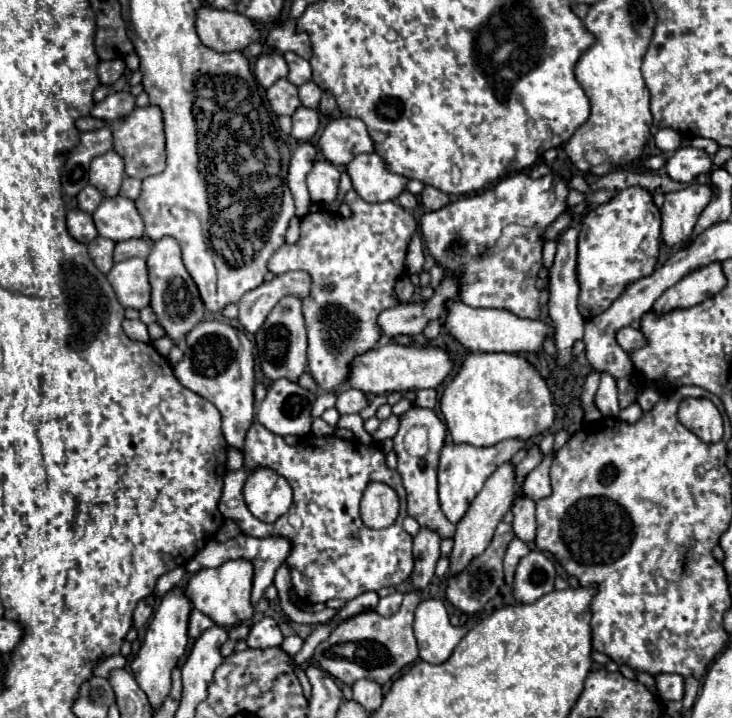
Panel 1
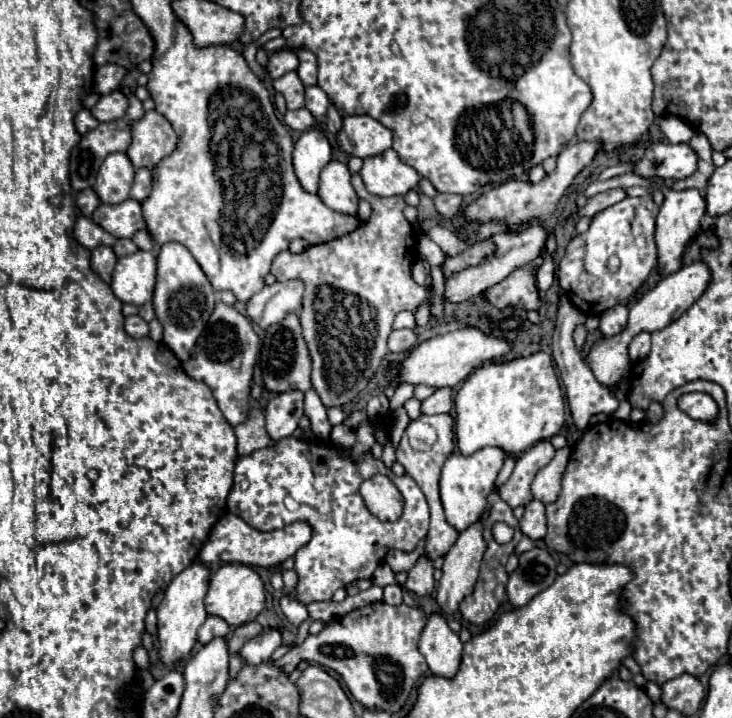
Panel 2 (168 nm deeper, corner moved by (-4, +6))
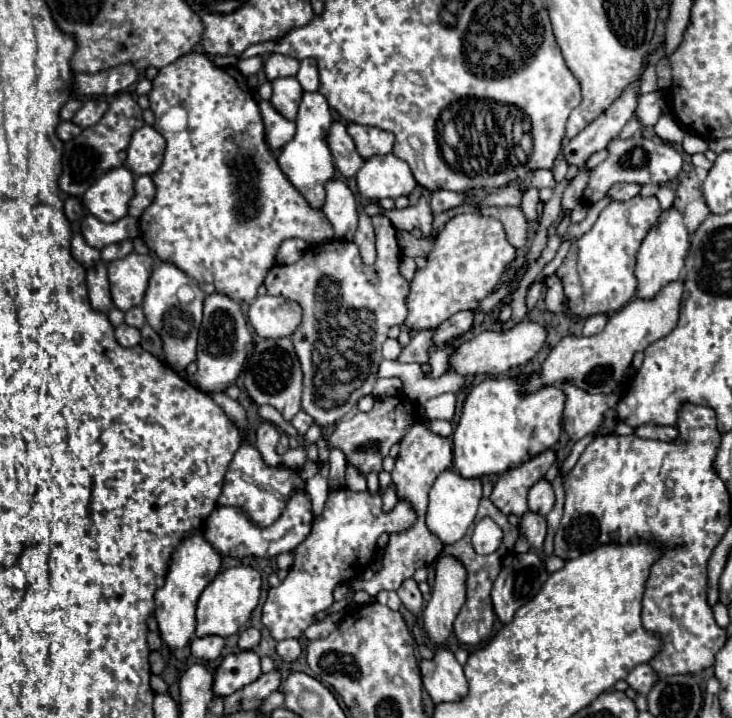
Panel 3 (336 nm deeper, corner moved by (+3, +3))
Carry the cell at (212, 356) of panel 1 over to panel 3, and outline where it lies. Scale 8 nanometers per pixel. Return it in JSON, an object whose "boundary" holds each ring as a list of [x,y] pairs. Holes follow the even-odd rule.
{"boundary":[[[211,293],[203,301],[203,325],[197,347],[197,373],[189,379],[203,391],[225,391],[241,373],[247,355],[253,351],[253,337],[243,317],[241,305],[225,293]]]}

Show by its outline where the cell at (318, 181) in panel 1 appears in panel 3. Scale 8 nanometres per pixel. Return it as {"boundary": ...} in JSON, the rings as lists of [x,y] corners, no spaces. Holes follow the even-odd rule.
{"boundary":[[[339,179],[329,181],[325,189],[327,189],[327,201],[323,205],[323,213],[333,227],[335,239],[353,241],[353,233],[357,229],[357,201],[355,201],[355,195]]]}

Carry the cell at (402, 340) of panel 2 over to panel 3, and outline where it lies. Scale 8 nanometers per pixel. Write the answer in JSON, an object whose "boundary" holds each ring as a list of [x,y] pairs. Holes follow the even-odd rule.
{"boundary":[[[387,339],[383,343],[383,357],[385,359],[397,359],[401,353],[401,345],[397,343],[397,339]]]}

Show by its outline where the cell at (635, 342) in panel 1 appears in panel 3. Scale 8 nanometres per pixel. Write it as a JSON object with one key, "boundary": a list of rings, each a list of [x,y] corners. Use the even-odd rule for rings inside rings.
{"boundary":[[[593,315],[593,317],[587,317],[585,327],[583,327],[583,335],[585,335],[585,337],[597,335],[599,331],[603,331],[605,323],[607,323],[607,317],[605,317],[605,315]]]}

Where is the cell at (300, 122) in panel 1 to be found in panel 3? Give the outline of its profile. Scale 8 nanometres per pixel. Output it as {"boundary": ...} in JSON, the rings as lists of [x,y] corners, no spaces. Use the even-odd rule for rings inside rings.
{"boundary":[[[259,101],[259,107],[263,109],[263,123],[265,123],[265,141],[271,147],[271,151],[281,149],[285,143],[289,143],[295,135],[295,123],[281,117],[269,101]]]}

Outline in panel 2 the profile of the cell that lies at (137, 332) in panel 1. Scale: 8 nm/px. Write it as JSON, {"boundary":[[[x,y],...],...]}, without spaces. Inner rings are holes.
{"boundary":[[[128,316],[126,322],[124,322],[124,328],[126,328],[126,332],[132,338],[144,338],[144,336],[148,336],[148,322],[142,320],[140,316]]]}

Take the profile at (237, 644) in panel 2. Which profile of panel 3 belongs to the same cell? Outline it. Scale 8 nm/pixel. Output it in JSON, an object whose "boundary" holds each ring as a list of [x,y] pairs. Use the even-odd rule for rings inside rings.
{"boundary":[[[249,627],[249,629],[245,629],[245,631],[241,633],[241,637],[239,637],[239,649],[253,649],[253,647],[259,645],[259,641],[261,641],[259,629]]]}

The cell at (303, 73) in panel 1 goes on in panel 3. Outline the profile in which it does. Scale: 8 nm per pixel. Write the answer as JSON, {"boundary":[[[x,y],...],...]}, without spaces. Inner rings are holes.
{"boundary":[[[303,59],[301,61],[297,81],[301,83],[303,91],[317,91],[319,89],[319,69],[317,69],[315,59]]]}

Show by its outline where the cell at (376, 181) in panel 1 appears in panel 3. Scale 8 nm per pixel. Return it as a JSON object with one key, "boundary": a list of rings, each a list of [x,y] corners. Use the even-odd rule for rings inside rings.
{"boundary":[[[393,153],[367,159],[357,173],[359,195],[367,201],[379,201],[383,197],[397,199],[401,195],[409,195],[415,187],[417,181],[409,165]]]}

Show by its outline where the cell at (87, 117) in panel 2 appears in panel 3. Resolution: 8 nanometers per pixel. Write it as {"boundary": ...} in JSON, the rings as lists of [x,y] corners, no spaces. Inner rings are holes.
{"boundary":[[[61,121],[59,125],[57,125],[57,137],[61,139],[61,141],[69,141],[71,137],[77,137],[81,133],[81,127],[77,127],[75,123],[71,123],[71,121]]]}

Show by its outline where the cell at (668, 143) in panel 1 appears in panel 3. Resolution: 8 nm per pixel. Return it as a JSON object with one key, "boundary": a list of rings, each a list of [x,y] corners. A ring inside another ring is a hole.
{"boundary":[[[661,115],[655,125],[655,133],[667,143],[681,143],[685,129],[681,127],[681,123],[677,123],[673,115]]]}

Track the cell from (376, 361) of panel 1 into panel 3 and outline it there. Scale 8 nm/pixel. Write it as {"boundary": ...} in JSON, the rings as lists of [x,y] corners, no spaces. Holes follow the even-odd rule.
{"boundary":[[[523,319],[519,325],[515,325],[505,333],[485,331],[473,337],[471,341],[463,343],[455,351],[455,355],[451,357],[451,369],[461,375],[501,375],[513,367],[521,367],[529,363],[537,355],[537,351],[543,347],[545,339],[547,339],[547,329],[529,319]]]}

